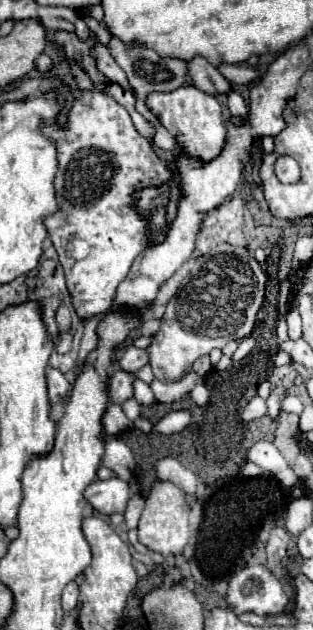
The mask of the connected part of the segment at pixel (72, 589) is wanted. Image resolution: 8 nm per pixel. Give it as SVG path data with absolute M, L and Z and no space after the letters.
M70 582L62 592L62 610L68 614L70 610L74 610L76 602L78 602L78 586L76 582Z

